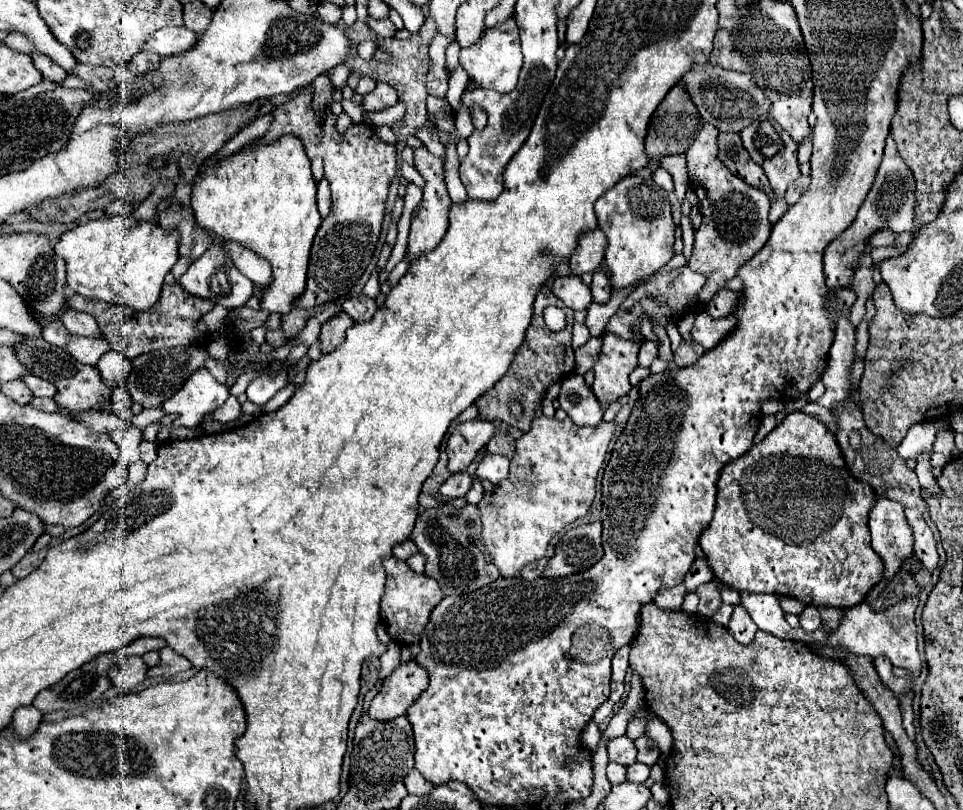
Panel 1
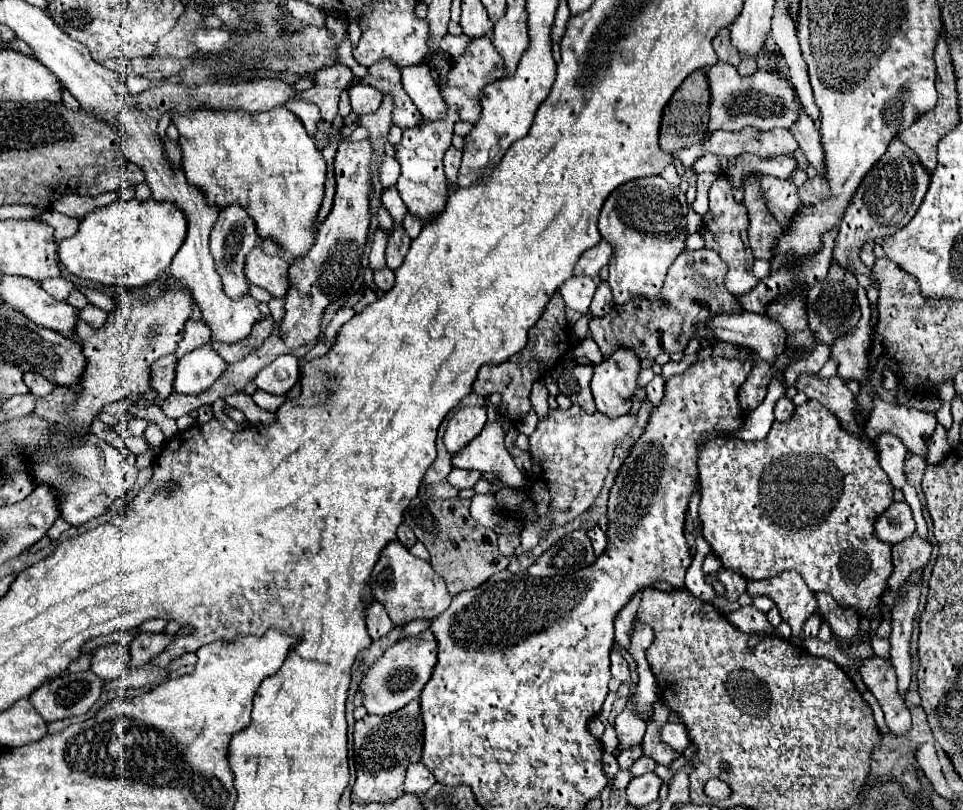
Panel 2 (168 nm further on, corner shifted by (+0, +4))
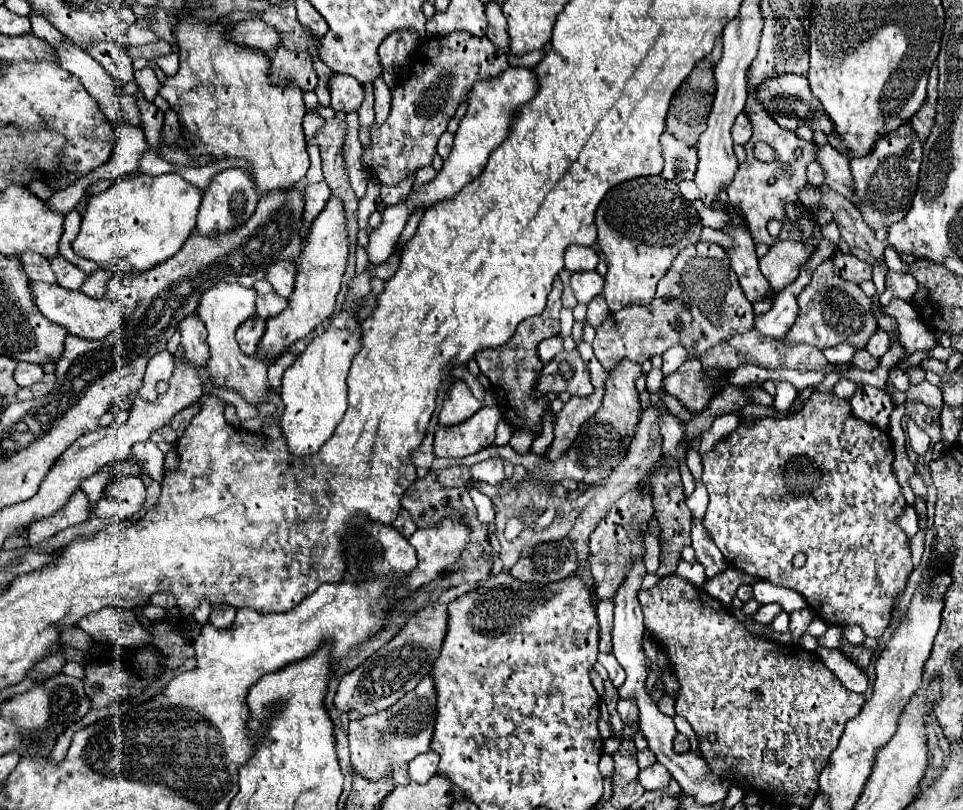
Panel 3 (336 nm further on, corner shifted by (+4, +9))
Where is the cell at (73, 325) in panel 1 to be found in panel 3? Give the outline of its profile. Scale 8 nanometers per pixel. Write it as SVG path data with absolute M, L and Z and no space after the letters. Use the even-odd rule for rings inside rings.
M56 255L54 259L50 259L50 263L52 263L52 271L56 273L60 287L68 287L70 291L78 291L82 287L86 275L78 267L74 267L62 255Z

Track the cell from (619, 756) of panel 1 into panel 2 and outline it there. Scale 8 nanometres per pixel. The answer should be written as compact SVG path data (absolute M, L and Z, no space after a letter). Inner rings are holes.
M624 708L618 716L616 716L616 722L614 722L614 728L616 728L616 734L618 734L618 752L624 750L624 748L630 748L630 744L640 744L642 738L644 738L644 732L646 732L646 722L634 714L632 710Z

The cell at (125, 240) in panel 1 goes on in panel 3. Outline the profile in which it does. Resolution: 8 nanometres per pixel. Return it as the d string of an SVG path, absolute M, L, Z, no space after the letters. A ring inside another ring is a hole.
M180 175L118 179L104 193L88 199L88 209L82 217L80 233L72 241L72 249L78 257L96 261L110 275L148 271L180 251L196 227L200 201L200 191Z

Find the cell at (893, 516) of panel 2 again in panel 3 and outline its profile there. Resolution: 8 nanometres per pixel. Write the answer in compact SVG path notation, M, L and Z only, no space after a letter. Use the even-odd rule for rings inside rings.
M906 505L902 515L898 517L898 527L908 535L908 537L914 537L918 533L918 517L916 517L916 511Z

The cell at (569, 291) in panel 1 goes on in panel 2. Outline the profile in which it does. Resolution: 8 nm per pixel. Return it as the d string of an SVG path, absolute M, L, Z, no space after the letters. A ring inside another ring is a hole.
M572 276L568 282L560 286L560 294L566 306L582 314L588 312L594 292L596 292L596 282L590 276Z

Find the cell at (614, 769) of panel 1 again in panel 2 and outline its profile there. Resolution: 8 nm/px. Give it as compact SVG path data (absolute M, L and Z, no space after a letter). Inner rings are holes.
M636 744L632 748L626 748L622 752L618 752L618 764L620 768L630 768L634 764L634 760L638 760L642 756L642 744Z

